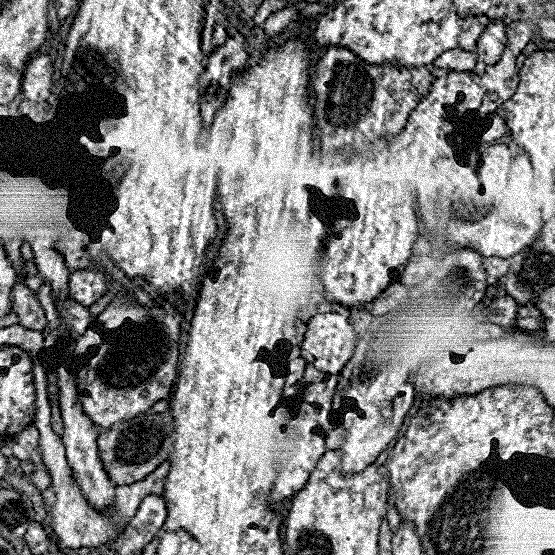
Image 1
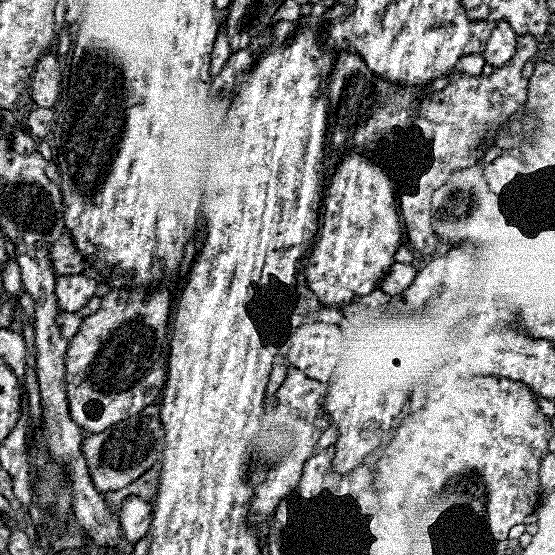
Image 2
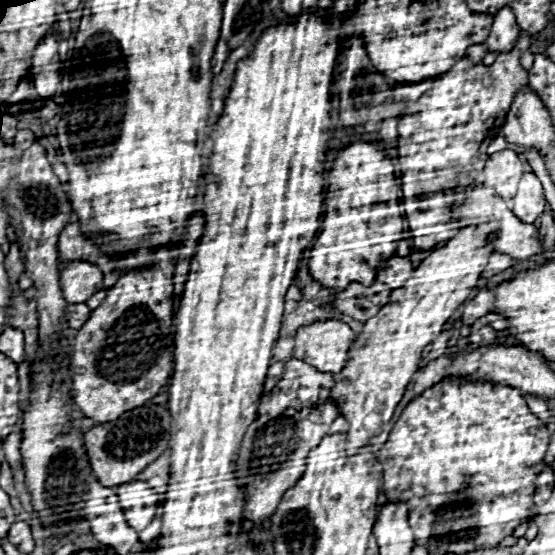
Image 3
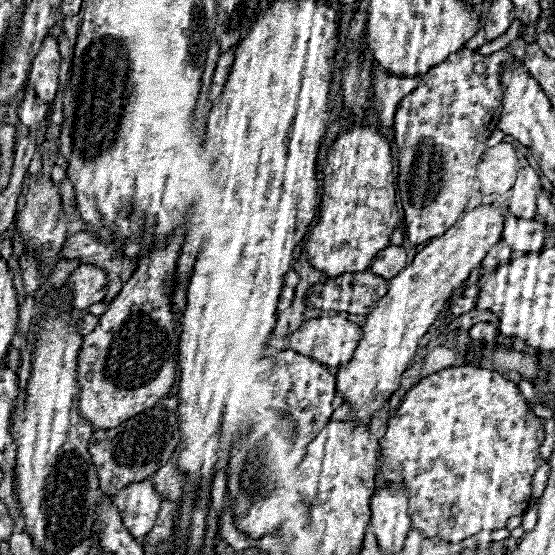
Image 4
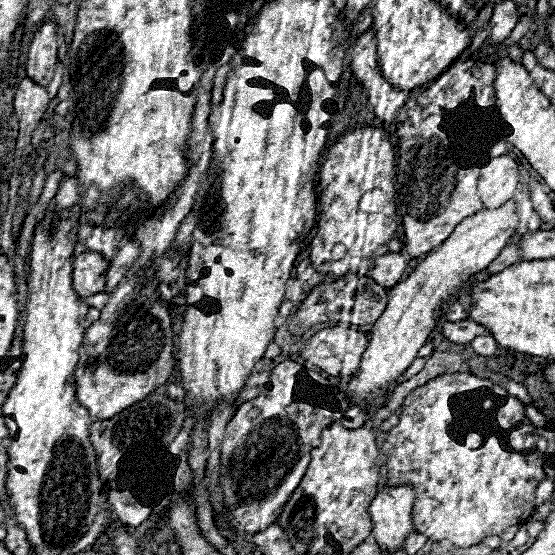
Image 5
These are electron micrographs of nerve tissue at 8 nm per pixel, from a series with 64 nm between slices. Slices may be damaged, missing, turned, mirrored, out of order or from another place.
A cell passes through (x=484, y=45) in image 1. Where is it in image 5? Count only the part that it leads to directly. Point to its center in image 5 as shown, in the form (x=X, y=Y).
(x=505, y=19)

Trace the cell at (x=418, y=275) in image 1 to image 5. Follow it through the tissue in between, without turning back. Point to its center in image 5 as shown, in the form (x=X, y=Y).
(x=388, y=270)

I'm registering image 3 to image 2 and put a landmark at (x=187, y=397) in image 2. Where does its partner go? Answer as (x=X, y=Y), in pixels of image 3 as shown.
(x=190, y=389)

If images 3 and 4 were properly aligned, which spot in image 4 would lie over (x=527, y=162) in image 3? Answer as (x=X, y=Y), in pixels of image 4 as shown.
(x=525, y=153)

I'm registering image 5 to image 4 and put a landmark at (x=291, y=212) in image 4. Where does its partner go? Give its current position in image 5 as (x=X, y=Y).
(x=293, y=221)

